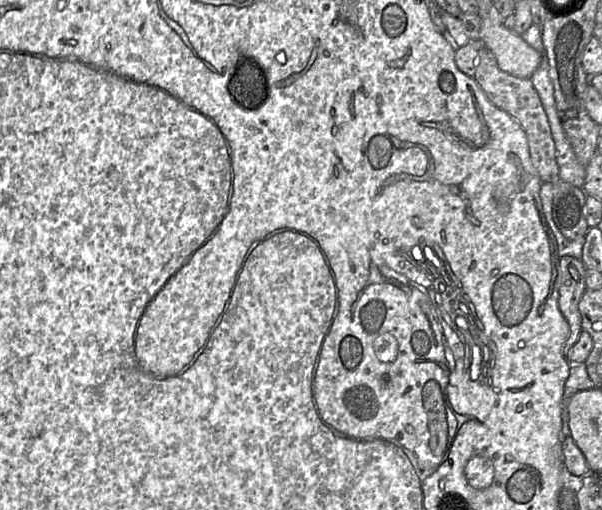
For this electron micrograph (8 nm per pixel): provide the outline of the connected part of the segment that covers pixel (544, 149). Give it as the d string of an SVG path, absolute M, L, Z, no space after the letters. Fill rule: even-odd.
M486 47L479 49L477 69L473 78L488 100L495 107L512 117L523 129L527 138L532 164L542 182L553 183L560 180L556 149L548 118L531 80L518 78L503 72L499 68L494 54Z

